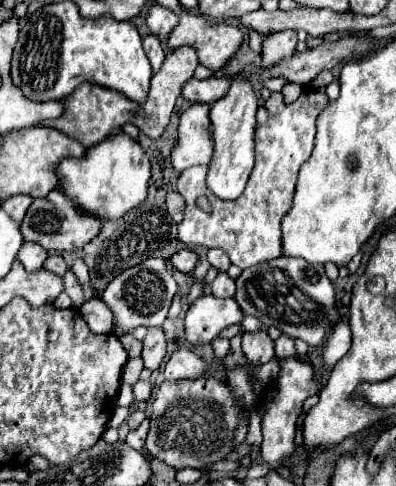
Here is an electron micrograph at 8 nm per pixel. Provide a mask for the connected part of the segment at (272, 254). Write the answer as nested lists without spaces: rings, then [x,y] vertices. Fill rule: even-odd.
[[[303,90],[303,94],[289,106],[283,104],[281,92],[271,92],[265,100],[269,110],[269,122],[257,126],[255,132],[255,168],[249,176],[245,192],[231,202],[215,198],[205,188],[205,166],[193,166],[181,172],[177,190],[185,198],[185,216],[179,224],[179,238],[185,244],[203,244],[207,248],[221,248],[229,254],[231,262],[241,270],[273,260],[281,256],[281,230],[279,222],[291,208],[297,174],[303,162],[309,160],[315,146],[317,116],[327,104],[327,96],[317,90]],[[205,196],[211,204],[211,212],[197,206],[197,198]]]

